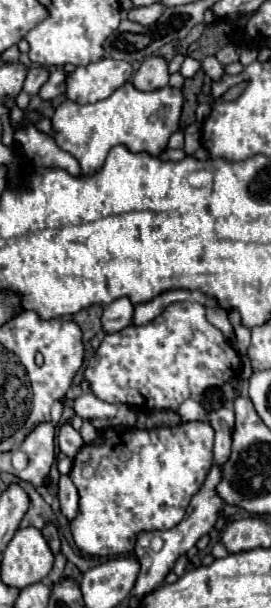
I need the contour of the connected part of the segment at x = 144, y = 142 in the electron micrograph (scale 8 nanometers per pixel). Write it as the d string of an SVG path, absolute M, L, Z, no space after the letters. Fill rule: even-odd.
M126 83L122 89L118 89L112 97L92 103L92 105L80 105L74 101L64 101L52 115L52 125L56 129L54 141L60 149L74 155L82 167L84 175L94 175L102 169L106 155L112 147L124 145L132 153L148 153L152 157L158 157L166 145L172 133L178 131L178 121L182 113L182 91L180 89L158 89L158 91L138 91L132 83ZM160 107L160 119L152 121L152 115Z

